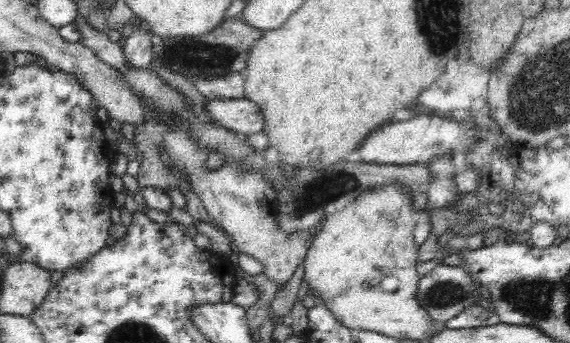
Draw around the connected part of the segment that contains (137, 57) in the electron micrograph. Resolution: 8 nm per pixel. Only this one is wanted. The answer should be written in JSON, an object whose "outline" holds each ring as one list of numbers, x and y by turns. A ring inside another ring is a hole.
{"outline":[[137,24,132,35,121,43,125,61,129,65,146,71,151,69,152,57,157,52,152,48,151,38,153,38,153,33,149,32,149,29,145,29,145,26]]}

